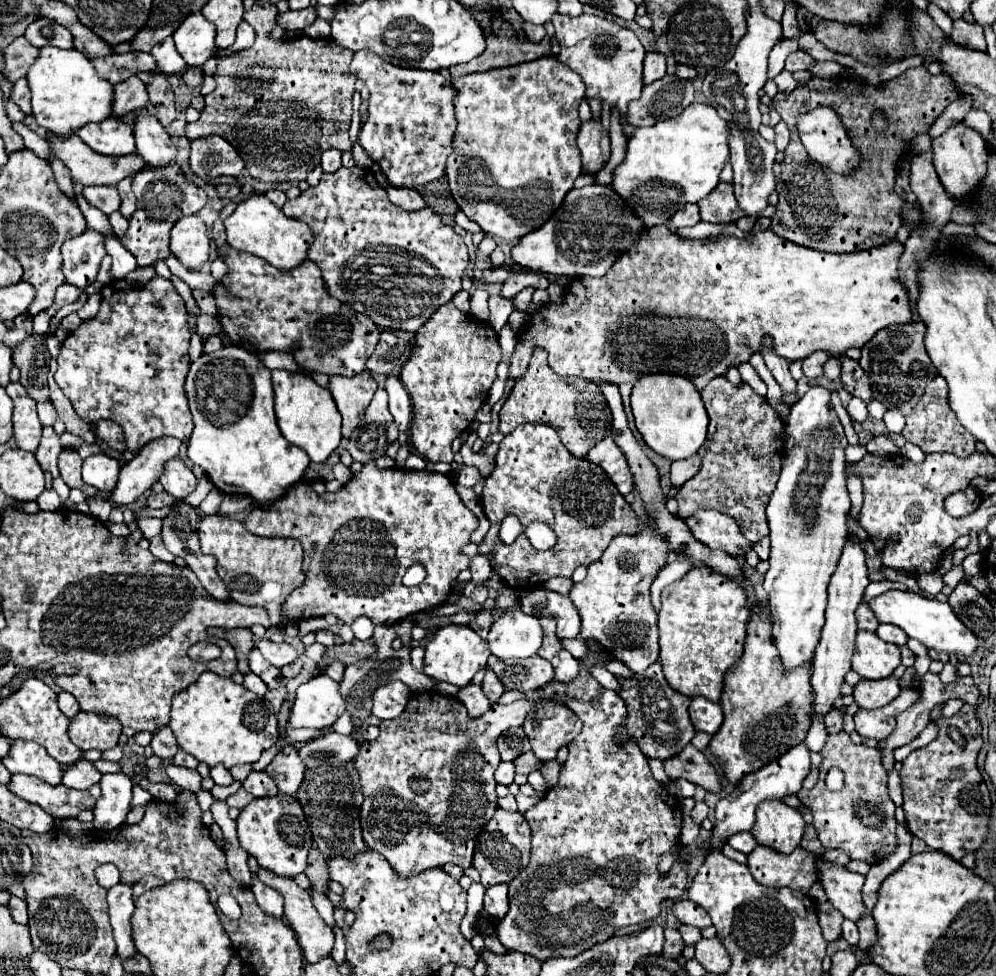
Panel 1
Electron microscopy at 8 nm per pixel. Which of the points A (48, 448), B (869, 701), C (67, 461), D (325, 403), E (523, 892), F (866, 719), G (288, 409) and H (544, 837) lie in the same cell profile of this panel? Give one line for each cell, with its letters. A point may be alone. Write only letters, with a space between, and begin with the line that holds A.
A
B
C
D G
E H
F

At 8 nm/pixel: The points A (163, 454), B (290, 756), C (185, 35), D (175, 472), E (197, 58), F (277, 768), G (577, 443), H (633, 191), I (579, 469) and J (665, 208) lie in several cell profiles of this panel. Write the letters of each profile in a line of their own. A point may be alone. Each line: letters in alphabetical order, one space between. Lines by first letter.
A
B F
C E
D
G
H J
I

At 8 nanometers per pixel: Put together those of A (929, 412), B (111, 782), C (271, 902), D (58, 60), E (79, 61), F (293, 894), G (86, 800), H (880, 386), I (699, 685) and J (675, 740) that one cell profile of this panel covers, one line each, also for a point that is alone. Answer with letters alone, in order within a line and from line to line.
A
B
C
D E
F
G
H
I
J

